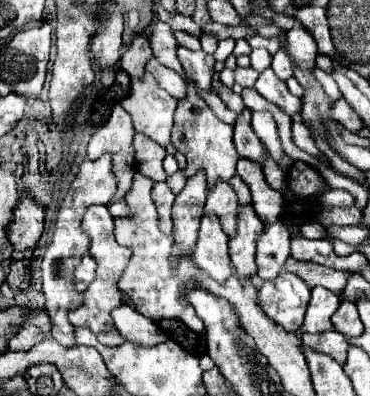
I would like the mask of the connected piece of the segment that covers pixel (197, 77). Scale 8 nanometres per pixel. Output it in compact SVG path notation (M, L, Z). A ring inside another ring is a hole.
M178 47L178 59L184 67L188 81L196 83L198 89L208 91L214 73L214 57L206 55L204 51L190 51L186 47Z

